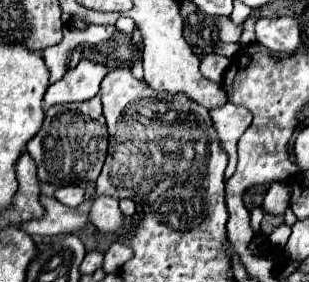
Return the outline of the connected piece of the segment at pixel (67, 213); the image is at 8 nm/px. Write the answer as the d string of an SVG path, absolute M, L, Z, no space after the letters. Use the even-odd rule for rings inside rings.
M43 194L39 196L41 206L45 208L45 214L37 220L29 220L21 224L21 230L27 234L39 234L39 236L59 236L59 234L71 234L75 228L85 228L89 224L89 202L83 202L77 208L67 208L55 198Z

